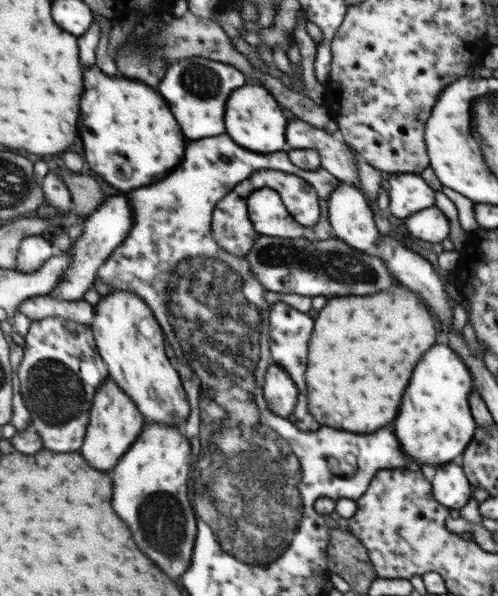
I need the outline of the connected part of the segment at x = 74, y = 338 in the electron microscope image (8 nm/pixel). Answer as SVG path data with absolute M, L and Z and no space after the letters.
M51 315L32 321L29 331L27 335L25 335L24 355L19 365L20 393L31 415L31 428L42 437L43 444L47 444L47 450L53 450L53 452L73 452L73 450L77 450L77 448L83 444L83 438L85 438L87 425L89 424L90 410L95 398L95 391L97 391L97 388L101 387L110 376L109 369L105 366L105 361L101 360L101 356L99 356L97 340L93 340L91 329L89 325Z

